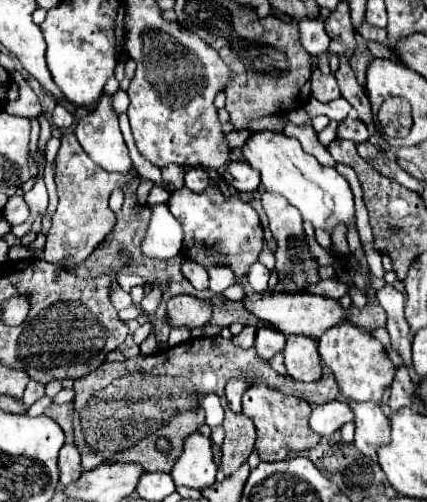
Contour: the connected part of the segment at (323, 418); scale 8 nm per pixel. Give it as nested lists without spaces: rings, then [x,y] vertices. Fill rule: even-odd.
[[[329,401],[315,405],[311,413],[311,429],[323,437],[333,435],[349,421],[353,421],[353,411],[349,411],[347,401]]]

